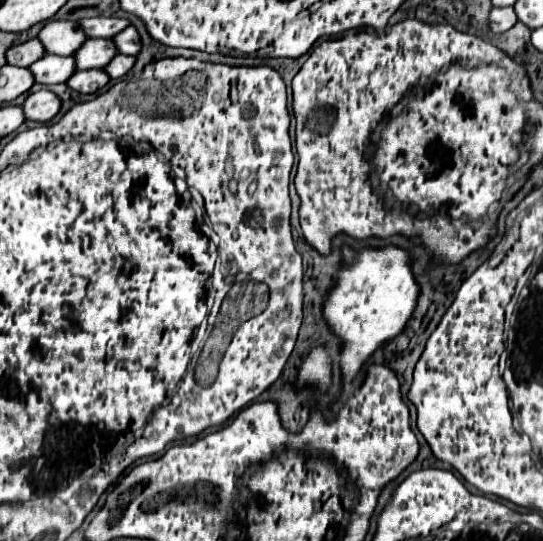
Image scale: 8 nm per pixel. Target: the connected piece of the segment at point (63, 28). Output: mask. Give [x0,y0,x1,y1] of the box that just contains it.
[39,21,87,55]

